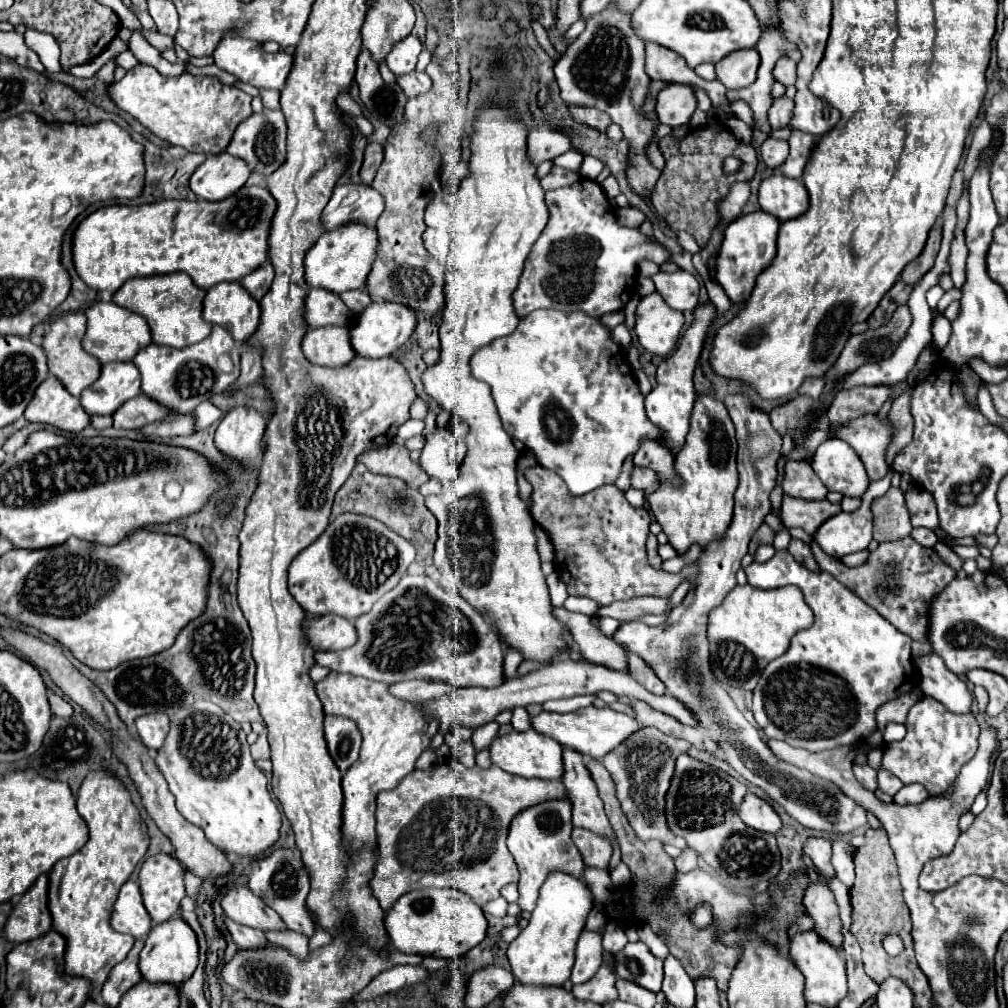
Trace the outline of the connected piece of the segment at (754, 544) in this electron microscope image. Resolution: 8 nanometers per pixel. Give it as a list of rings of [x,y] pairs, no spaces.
[[[762,524],[762,526],[754,532],[754,538],[750,540],[750,554],[754,554],[760,544],[772,544],[772,540],[774,540],[774,530],[768,528],[766,524]]]

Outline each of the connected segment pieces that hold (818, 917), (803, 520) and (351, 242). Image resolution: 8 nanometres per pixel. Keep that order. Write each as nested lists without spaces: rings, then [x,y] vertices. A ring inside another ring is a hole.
[[[820,878],[818,882],[808,882],[808,888],[804,892],[804,906],[806,912],[814,918],[818,934],[832,946],[842,950],[842,922],[834,894],[828,888],[826,880]]]
[[[786,494],[782,498],[782,522],[788,528],[800,526],[808,534],[814,534],[820,522],[826,522],[838,512],[840,512],[840,504],[832,504],[828,500],[800,500]]]
[[[348,222],[338,226],[334,232],[326,232],[306,254],[306,282],[310,288],[324,288],[334,294],[342,294],[354,288],[366,288],[366,276],[376,258],[378,232],[360,222]]]

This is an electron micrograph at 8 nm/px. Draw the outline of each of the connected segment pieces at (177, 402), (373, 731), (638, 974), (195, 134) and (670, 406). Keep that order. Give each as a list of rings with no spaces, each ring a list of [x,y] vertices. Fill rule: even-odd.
[[[214,326],[212,334],[204,338],[198,344],[192,344],[188,348],[176,350],[170,346],[160,346],[160,344],[150,344],[142,348],[136,358],[134,358],[136,368],[142,374],[142,392],[148,394],[150,398],[158,400],[160,404],[176,410],[176,412],[190,412],[194,410],[200,402],[208,400],[212,394],[224,392],[240,374],[240,348],[230,338],[230,332],[222,326]],[[228,354],[234,362],[232,372],[222,372],[216,364],[218,356]]]
[[[330,672],[316,684],[318,698],[326,714],[352,718],[362,736],[362,750],[358,762],[342,778],[342,848],[350,854],[376,848],[376,796],[384,790],[392,790],[398,782],[414,770],[418,756],[430,746],[430,738],[438,732],[438,720],[424,718],[414,710],[412,702],[404,702],[388,694],[388,686],[382,682],[370,682],[366,678]]]
[[[628,942],[628,946],[614,956],[614,970],[620,978],[636,982],[650,992],[660,992],[662,988],[662,960],[656,958],[644,942]]]
[[[136,64],[122,80],[112,82],[108,96],[120,110],[132,114],[160,140],[206,156],[224,152],[236,126],[252,114],[252,96],[236,86],[226,86],[214,76],[182,74],[180,78],[168,78],[146,64]]]
[[[714,304],[696,306],[692,326],[684,332],[684,336],[682,336],[678,348],[672,352],[672,356],[662,360],[660,366],[658,366],[658,374],[656,374],[658,388],[654,388],[646,396],[646,414],[656,426],[660,426],[664,430],[664,436],[666,436],[666,442],[670,442],[668,444],[670,448],[676,448],[676,446],[682,448],[684,440],[686,440],[686,434],[688,434],[690,414],[692,414],[692,406],[694,406],[694,400],[696,400],[692,376],[694,376],[694,370],[696,370],[696,362],[698,362],[706,332],[708,332],[708,328],[714,320],[714,314],[716,314]]]

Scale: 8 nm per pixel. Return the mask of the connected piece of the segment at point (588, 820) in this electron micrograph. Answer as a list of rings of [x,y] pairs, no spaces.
[[[564,748],[564,776],[562,784],[568,790],[572,802],[572,822],[574,826],[582,826],[604,834],[608,840],[614,838],[614,830],[604,814],[602,800],[598,796],[598,788],[584,764],[584,756],[576,750]]]

